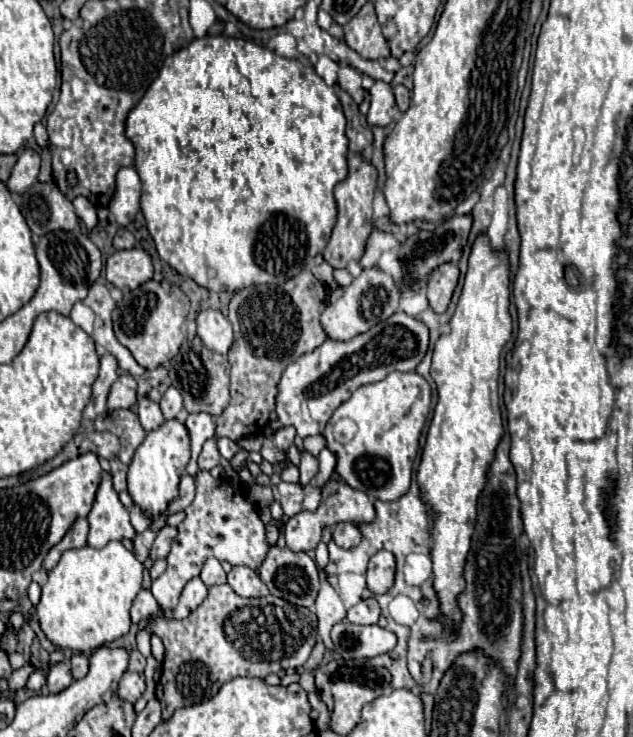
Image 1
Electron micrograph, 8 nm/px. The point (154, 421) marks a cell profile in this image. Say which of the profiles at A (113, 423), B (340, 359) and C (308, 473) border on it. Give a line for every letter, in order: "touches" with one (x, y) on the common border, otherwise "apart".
A: touches (141, 423)
B: apart
C: apart

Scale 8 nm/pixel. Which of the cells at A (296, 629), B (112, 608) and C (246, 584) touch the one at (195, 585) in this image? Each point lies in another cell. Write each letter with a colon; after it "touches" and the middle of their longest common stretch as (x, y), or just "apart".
A: touches (192, 611)
B: apart
C: apart

